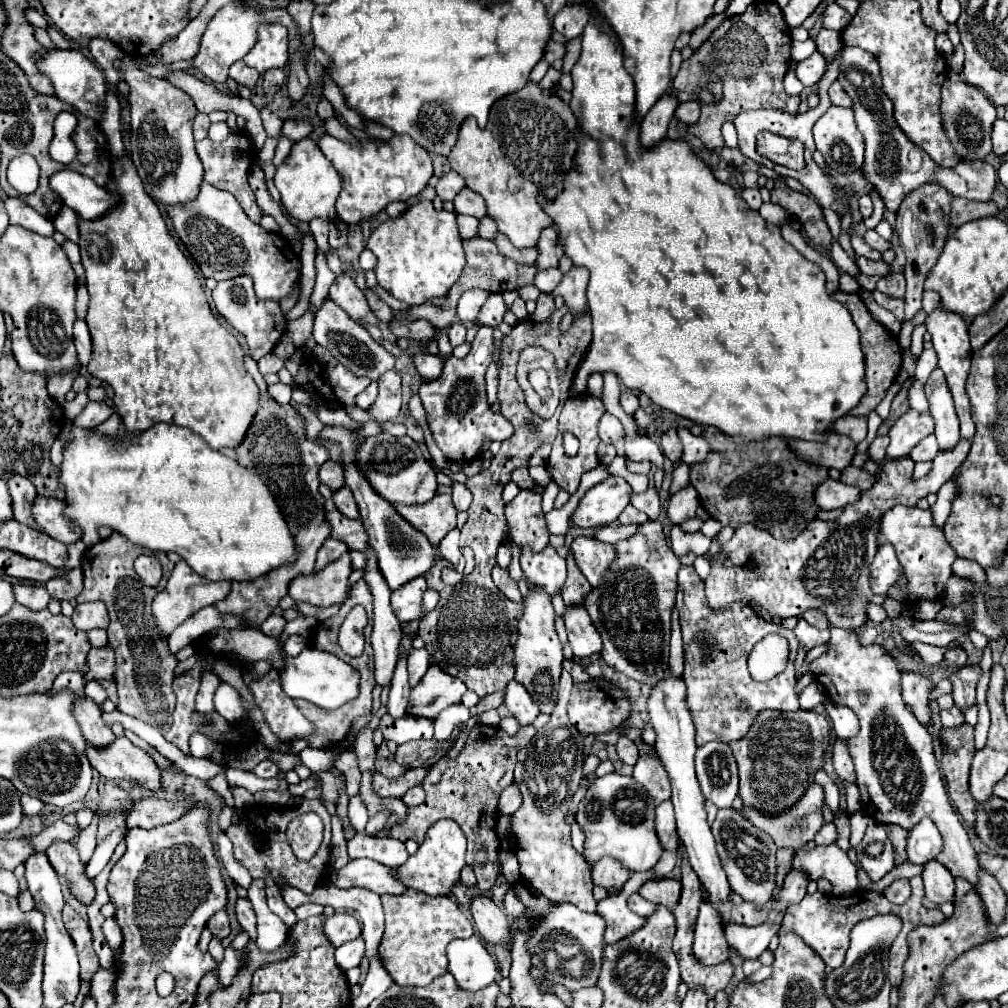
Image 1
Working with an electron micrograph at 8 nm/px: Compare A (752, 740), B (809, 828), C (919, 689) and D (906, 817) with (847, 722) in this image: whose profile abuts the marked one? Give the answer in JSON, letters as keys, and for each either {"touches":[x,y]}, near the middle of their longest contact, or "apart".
{"A":{"touches":[829,721]},"B":"apart","C":"apart","D":{"touches":[853,712]}}

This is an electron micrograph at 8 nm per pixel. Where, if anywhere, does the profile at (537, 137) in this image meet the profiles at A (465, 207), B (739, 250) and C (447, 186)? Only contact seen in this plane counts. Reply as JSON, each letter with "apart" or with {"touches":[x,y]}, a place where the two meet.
{"A":{"touches":[480,197]},"B":{"touches":[564,178]},"C":{"touches":[459,174]}}

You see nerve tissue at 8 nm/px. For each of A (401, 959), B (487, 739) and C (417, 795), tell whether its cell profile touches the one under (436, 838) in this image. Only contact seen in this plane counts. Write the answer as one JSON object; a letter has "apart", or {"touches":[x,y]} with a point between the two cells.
{"A":{"touches":[427,894]},"B":{"touches":[461,830]},"C":"apart"}

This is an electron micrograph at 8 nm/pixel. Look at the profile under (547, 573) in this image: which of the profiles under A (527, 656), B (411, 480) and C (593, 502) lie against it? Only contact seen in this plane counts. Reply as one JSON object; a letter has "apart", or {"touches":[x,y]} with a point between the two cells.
{"A":{"touches":[543,590]},"B":"apart","C":"apart"}

